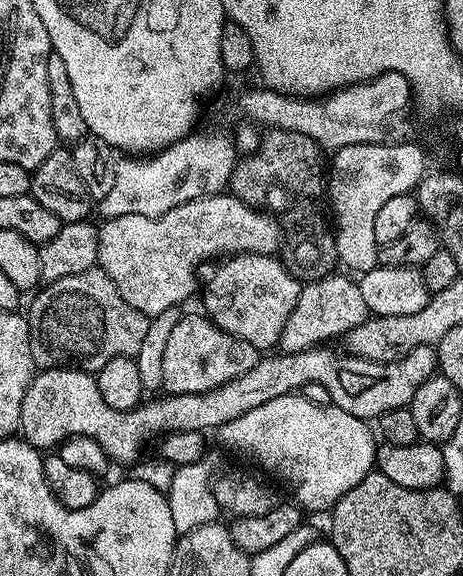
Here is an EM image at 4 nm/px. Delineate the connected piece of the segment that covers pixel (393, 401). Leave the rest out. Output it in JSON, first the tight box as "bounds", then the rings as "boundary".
{"bounds":[19,345,437,465],"boundary":[[[318,345],[294,355],[265,353],[247,373],[215,389],[187,395],[166,394],[165,399],[153,397],[150,403],[142,402],[133,411],[111,409],[99,394],[97,380],[90,372],[76,367],[46,367],[34,374],[23,397],[19,431],[26,443],[38,449],[56,449],[72,435],[91,437],[103,445],[103,453],[107,453],[114,464],[133,465],[142,458],[141,450],[155,435],[161,437],[170,431],[213,433],[227,425],[227,421],[235,421],[235,417],[267,401],[275,401],[275,397],[300,392],[303,385],[312,383],[325,386],[327,393],[331,393],[332,406],[351,413],[351,417],[376,421],[391,409],[408,407],[415,397],[415,389],[437,371],[436,350],[427,345],[419,345],[419,349],[411,349],[411,353],[390,363],[367,361],[329,347],[332,346]]]}

